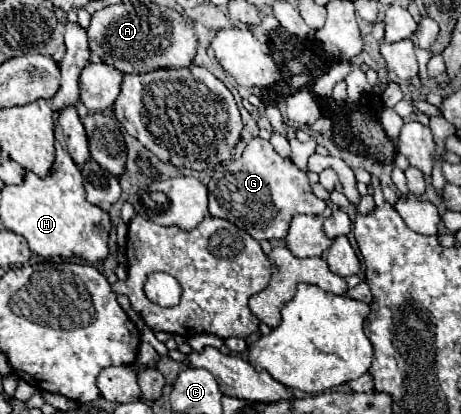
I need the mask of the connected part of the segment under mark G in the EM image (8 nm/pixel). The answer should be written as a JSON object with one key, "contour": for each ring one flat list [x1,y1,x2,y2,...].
{"contour":[[253,138,243,156,231,166,215,170,209,188,209,214,229,220,237,228,245,230,257,242,283,240,287,226,295,214,323,214,325,202,319,200,307,182,307,174,301,172,291,160,281,158,271,142]]}

